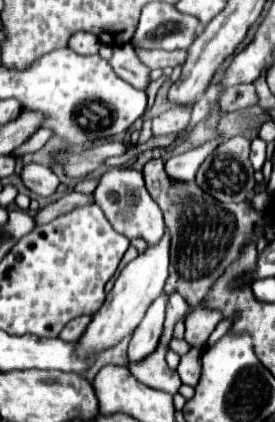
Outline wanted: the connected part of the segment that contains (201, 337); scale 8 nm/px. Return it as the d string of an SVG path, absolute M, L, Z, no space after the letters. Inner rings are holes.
M198 311L190 313L186 317L186 341L192 347L204 347L208 335L216 329L218 321L222 321L222 315L218 311Z

